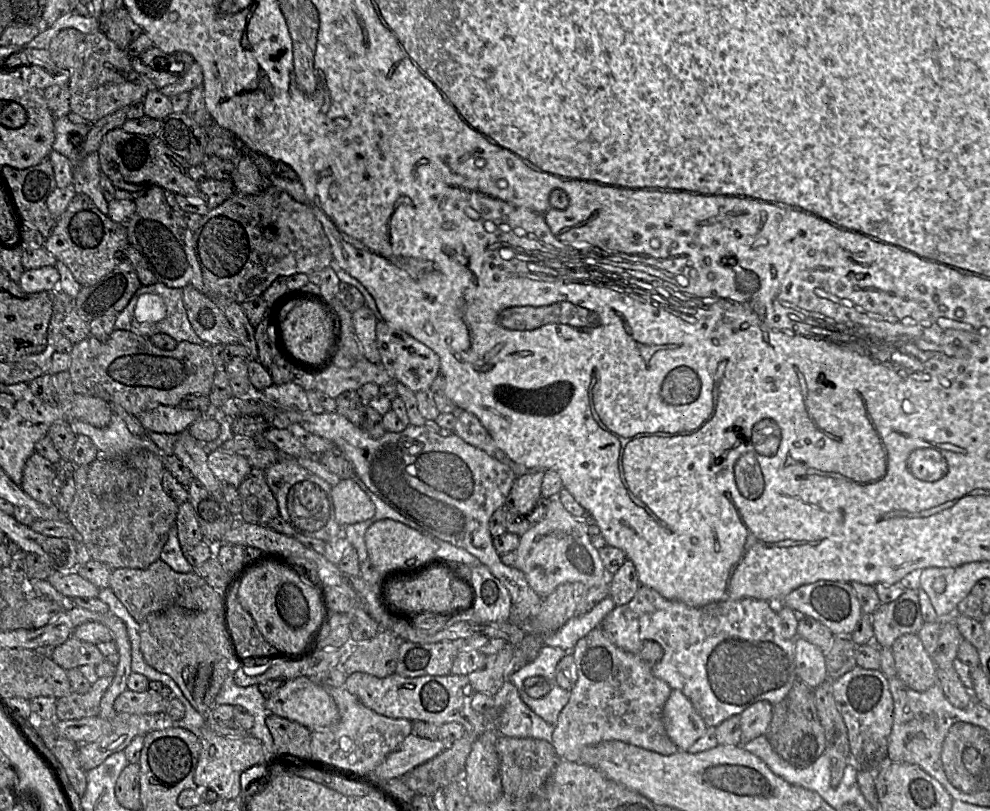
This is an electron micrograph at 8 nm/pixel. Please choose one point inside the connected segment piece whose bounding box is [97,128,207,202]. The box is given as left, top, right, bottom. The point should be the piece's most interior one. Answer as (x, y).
(133, 162)

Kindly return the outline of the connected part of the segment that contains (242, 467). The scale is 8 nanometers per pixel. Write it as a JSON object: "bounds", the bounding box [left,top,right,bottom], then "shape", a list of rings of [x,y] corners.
{"bounds":[207,449,252,487],"shape":[[[218,449],[208,453],[207,464],[221,483],[235,487],[240,485],[252,469],[247,457]]]}

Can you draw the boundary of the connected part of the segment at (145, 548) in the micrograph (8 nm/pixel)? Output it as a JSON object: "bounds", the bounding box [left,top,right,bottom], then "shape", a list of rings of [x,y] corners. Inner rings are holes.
{"bounds":[66,449,179,569],"shape":[[[141,449],[130,452],[122,459],[130,468],[129,485],[103,496],[91,492],[87,481],[88,466],[78,467],[73,476],[76,492],[66,518],[80,534],[93,560],[111,569],[145,569],[160,559],[179,504],[162,487],[165,471],[162,454]]]}

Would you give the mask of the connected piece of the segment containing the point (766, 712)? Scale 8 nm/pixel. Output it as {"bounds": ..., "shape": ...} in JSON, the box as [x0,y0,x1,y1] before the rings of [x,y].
{"bounds":[740,701,773,745],"shape":[[[759,701],[746,710],[740,716],[741,745],[765,735],[772,718],[773,705],[768,701]]]}

